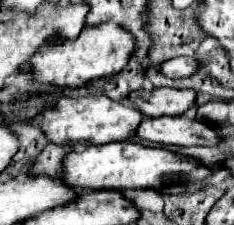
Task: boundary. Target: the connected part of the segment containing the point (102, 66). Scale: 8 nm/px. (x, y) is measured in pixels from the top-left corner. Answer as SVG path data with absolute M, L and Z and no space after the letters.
M105 22L105 26L89 28L85 26L77 40L69 40L55 46L43 46L29 62L27 66L35 72L35 78L39 82L55 84L59 88L81 88L91 78L101 78L115 74L117 70L123 70L125 62L129 60L129 54L133 54L133 38L121 30L121 26L113 26L113 22Z

